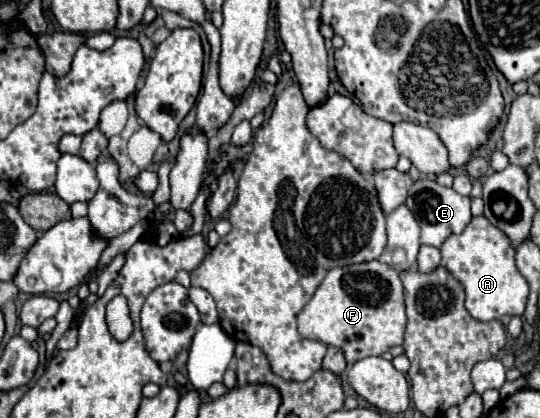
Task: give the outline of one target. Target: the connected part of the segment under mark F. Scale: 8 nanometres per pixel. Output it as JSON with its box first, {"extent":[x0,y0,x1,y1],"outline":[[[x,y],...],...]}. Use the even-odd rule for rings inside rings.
{"extent":[297,260,407,364],"outline":[[[379,260],[333,268],[297,316],[299,334],[343,350],[347,364],[367,356],[381,356],[393,346],[403,344],[407,326],[403,284],[399,274]]]}

